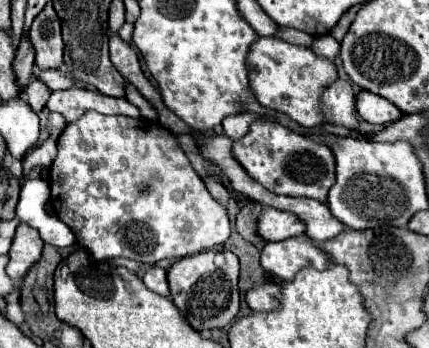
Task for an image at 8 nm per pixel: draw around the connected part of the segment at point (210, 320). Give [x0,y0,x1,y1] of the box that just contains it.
[167,249,239,331]

